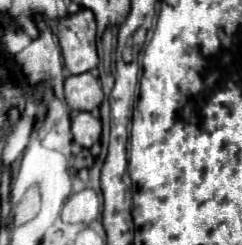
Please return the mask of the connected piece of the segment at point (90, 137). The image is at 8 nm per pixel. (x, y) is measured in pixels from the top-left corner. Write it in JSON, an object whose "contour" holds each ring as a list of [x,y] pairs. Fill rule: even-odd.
{"contour":[[[78,112],[72,118],[72,136],[76,144],[90,148],[100,138],[100,120],[92,112]]]}

